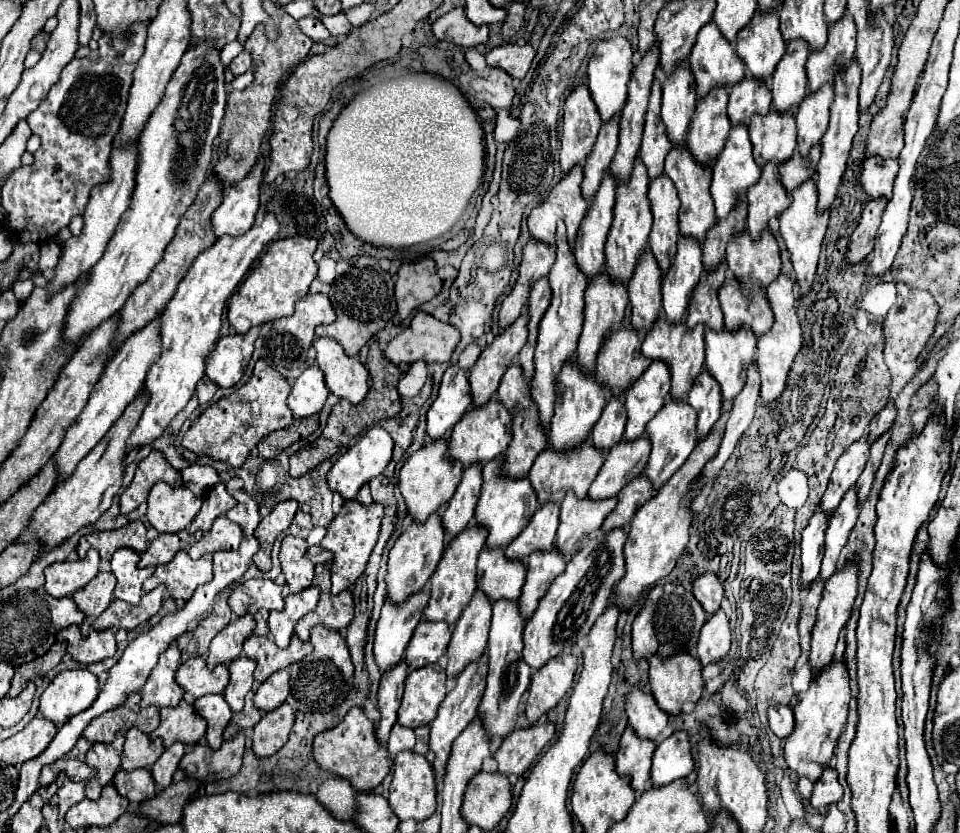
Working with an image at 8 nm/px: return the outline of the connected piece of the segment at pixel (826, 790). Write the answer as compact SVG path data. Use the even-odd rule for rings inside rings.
M826 767L822 777L814 783L810 805L814 809L820 809L820 807L826 807L826 805L838 803L840 799L842 799L842 785L838 783L838 773L836 773L836 769Z

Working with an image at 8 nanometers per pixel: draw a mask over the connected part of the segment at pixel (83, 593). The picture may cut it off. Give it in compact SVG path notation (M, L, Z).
M98 573L86 587L78 589L78 591L72 595L72 599L74 599L76 605L78 605L78 609L86 615L84 623L80 625L82 637L88 635L88 631L90 631L90 627L92 627L92 621L94 621L102 611L106 611L106 607L110 605L114 585L116 585L114 573Z

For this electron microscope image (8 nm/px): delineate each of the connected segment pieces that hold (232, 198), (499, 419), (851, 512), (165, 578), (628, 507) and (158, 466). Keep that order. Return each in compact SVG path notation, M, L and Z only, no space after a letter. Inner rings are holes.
M264 157L252 167L244 181L228 187L222 205L212 215L212 225L216 237L240 235L254 225L256 211L260 207L260 187L264 179Z
M494 397L484 407L470 409L470 411L464 413L460 423L452 429L452 435L450 435L450 441L448 441L448 455L454 461L460 461L464 467L474 465L474 463L484 465L484 463L496 459L498 455L502 455L504 449L510 445L510 441L512 441L510 425L512 425L510 413Z
M852 487L842 503L838 505L838 509L834 511L832 519L830 519L830 525L826 529L826 551L824 551L824 561L822 561L822 571L820 571L820 577L822 581L830 579L836 571L836 561L840 557L840 551L842 547L846 545L848 541L848 535L852 531L852 527L856 525L856 519L858 519L858 497L856 497L856 489Z
M178 551L170 563L158 565L154 575L158 577L160 583L166 585L168 595L172 599L188 601L198 585L202 585L202 583L210 581L210 577L214 577L212 553L194 561L194 559L190 559L190 555L186 551Z
M644 475L636 477L630 485L626 485L626 489L622 489L622 493L618 493L618 505L616 509L606 517L602 531L612 531L616 527L626 527L634 513L650 499L654 497L654 489L652 485L646 481Z
M152 449L152 453L140 461L136 475L134 475L132 483L128 485L128 489L120 495L120 513L128 515L140 503L144 503L152 485L158 481L164 481L172 487L184 485L180 471L176 471L160 451Z

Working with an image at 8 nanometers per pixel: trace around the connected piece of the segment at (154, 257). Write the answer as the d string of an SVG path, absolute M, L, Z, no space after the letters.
M198 41L198 45L188 47L184 53L180 65L176 67L170 83L166 85L164 97L158 103L158 109L150 115L150 121L146 123L146 129L140 137L140 155L138 155L138 175L136 175L136 189L132 193L132 201L128 211L122 215L118 229L114 237L110 239L102 259L94 265L88 283L78 291L76 299L72 301L72 307L66 317L66 339L74 343L82 343L82 339L96 329L102 321L106 321L110 315L120 311L126 303L126 299L132 295L132 291L144 283L154 269L154 265L162 259L162 253L166 245L172 241L180 217L188 211L194 197L198 195L198 189L208 177L214 141L220 133L220 123L224 119L224 109L228 101L228 93L224 89L224 63L220 61L220 49L214 49L210 41Z

